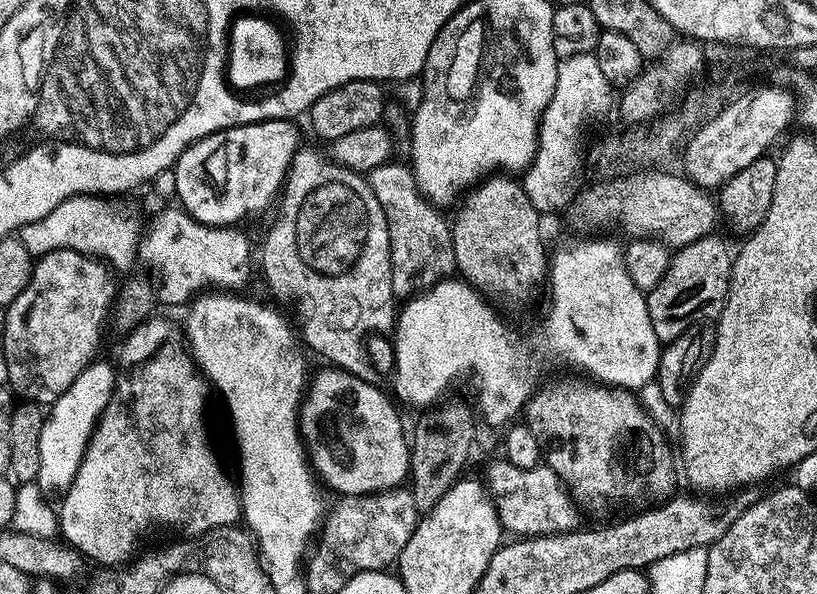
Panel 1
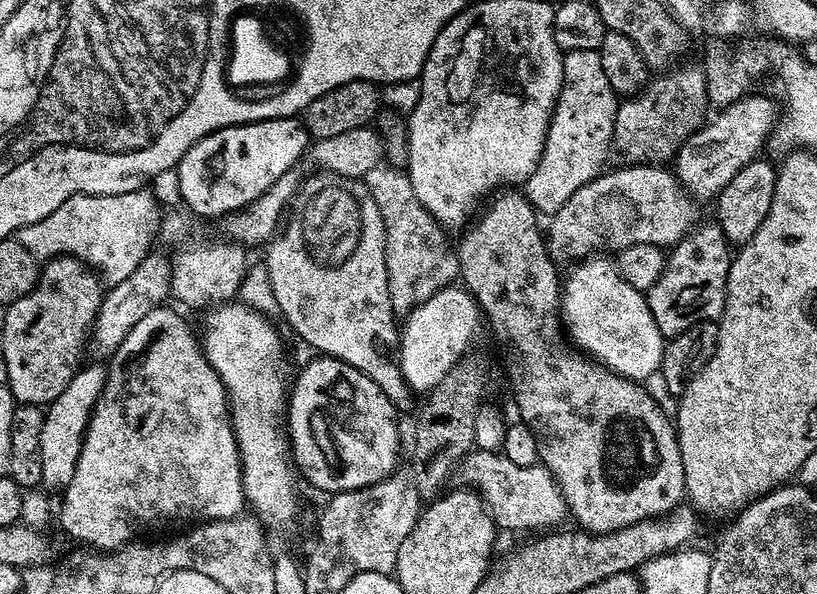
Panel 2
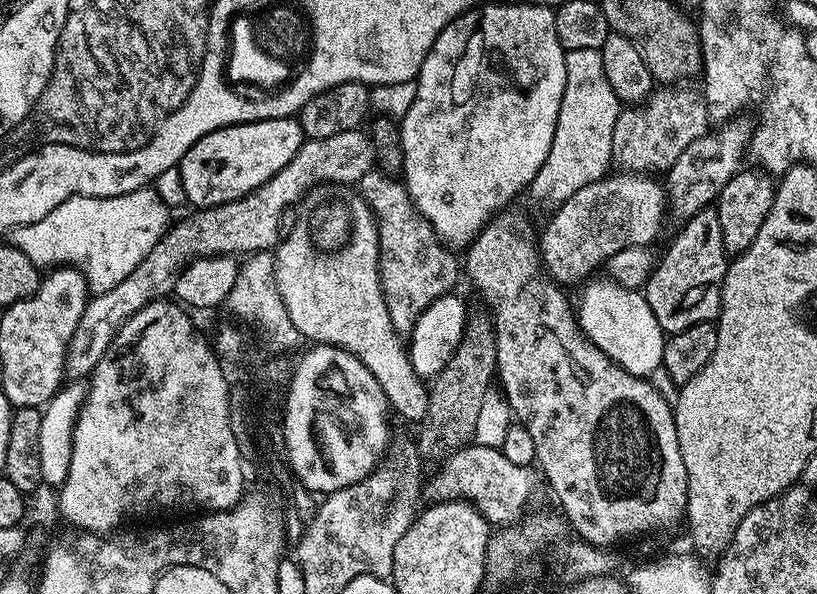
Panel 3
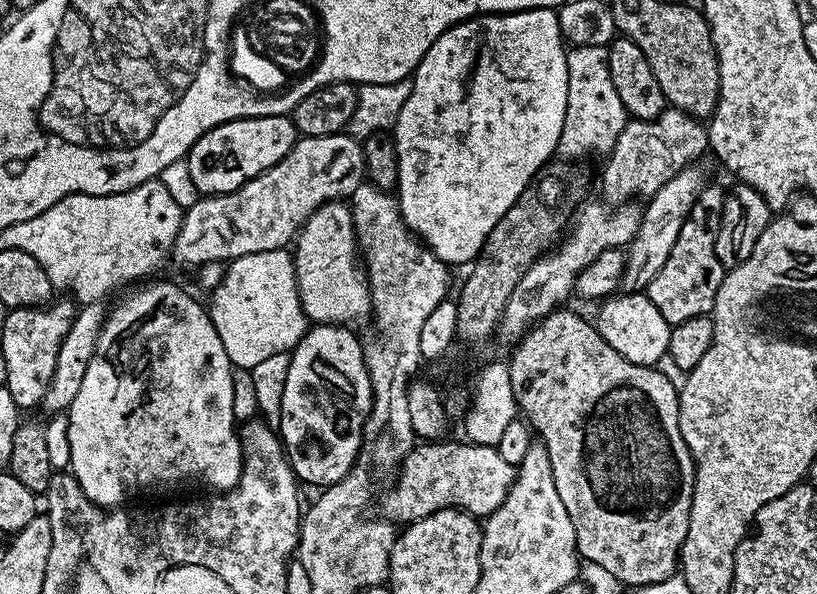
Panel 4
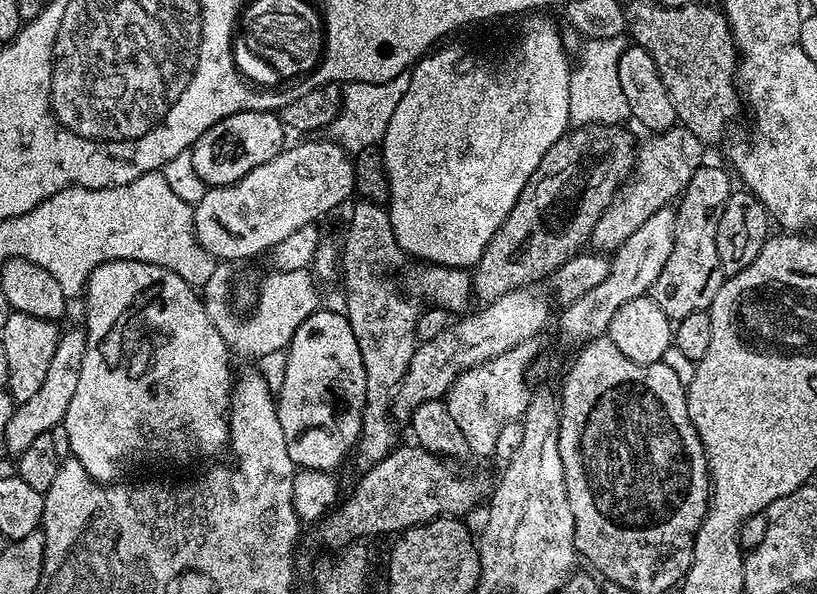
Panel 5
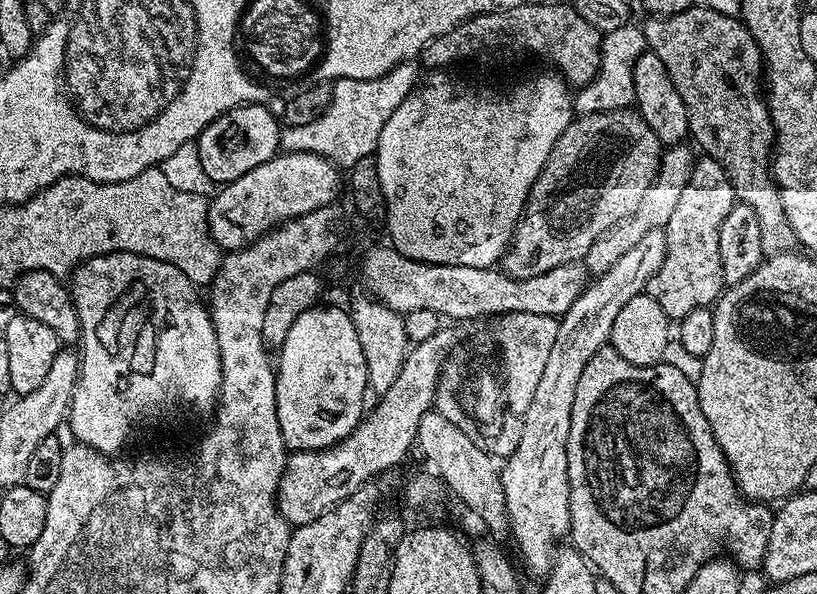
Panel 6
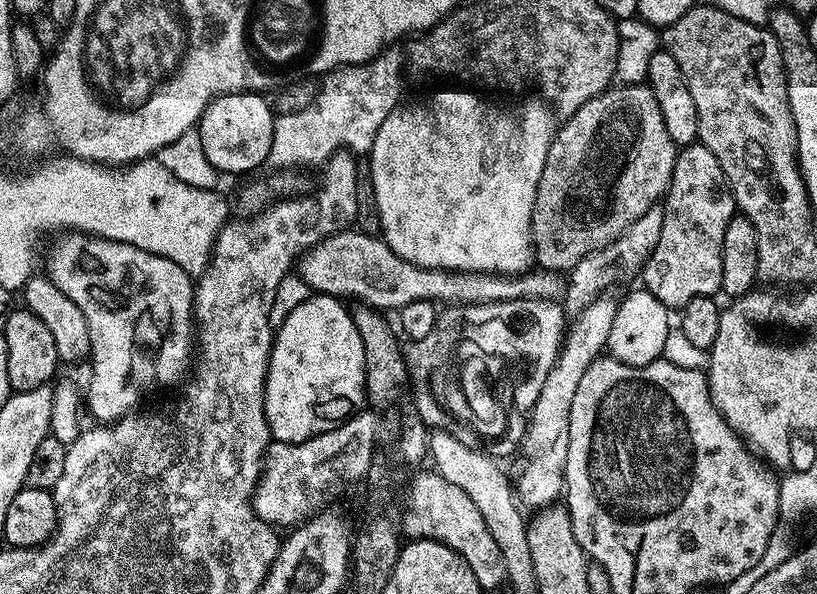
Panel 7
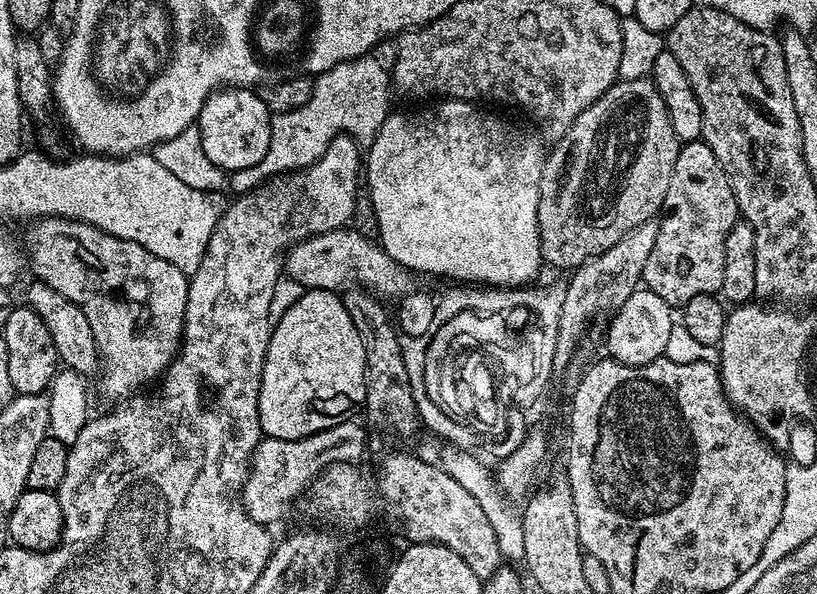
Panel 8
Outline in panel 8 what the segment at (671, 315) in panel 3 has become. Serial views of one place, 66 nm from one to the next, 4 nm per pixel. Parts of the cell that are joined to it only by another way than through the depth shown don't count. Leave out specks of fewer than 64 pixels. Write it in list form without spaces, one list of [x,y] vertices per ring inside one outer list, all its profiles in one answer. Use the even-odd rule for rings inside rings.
[[[703,139],[694,140],[685,143],[678,154],[678,162],[674,162],[674,174],[670,174],[670,190],[666,190],[666,198],[664,206],[658,213],[658,238],[654,242],[654,250],[650,250],[650,258],[646,258],[646,266],[642,277],[642,284],[647,291],[658,294],[658,298],[662,298],[669,306],[682,306],[686,302],[690,302],[690,298],[694,298],[698,294],[716,294],[719,293],[722,286],[722,258],[726,258],[726,234],[730,234],[730,230],[738,223],[738,209],[736,207],[736,195],[732,189],[732,182],[722,170],[722,166],[718,162],[718,158],[714,158],[714,150],[710,150],[710,146],[704,143]]]

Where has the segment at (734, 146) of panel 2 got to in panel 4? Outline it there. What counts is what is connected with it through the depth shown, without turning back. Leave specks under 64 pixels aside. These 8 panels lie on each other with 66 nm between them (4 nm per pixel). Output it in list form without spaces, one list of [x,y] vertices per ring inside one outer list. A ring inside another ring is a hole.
[[[689,166],[674,174],[674,178],[666,182],[666,186],[662,186],[662,190],[658,190],[643,205],[638,234],[626,248],[628,261],[624,267],[622,285],[625,293],[647,289],[654,274],[658,274],[658,270],[666,266],[666,258],[670,258],[670,250],[674,250],[674,242],[678,242],[678,234],[682,234],[682,226],[705,186],[706,179],[704,180],[700,166]]]

